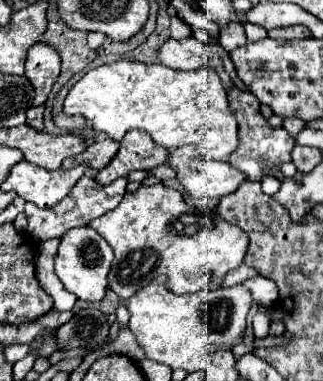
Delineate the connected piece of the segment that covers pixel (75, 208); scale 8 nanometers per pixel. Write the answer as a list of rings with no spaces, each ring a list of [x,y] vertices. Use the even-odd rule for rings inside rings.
[[[81,177],[77,181],[77,185],[73,187],[73,191],[61,201],[57,203],[55,207],[51,209],[39,209],[37,205],[33,203],[27,203],[25,205],[25,215],[29,219],[29,229],[27,233],[35,239],[35,241],[47,241],[47,239],[53,239],[53,237],[61,237],[67,229],[73,229],[73,227],[81,227],[81,225],[87,225],[91,219],[97,219],[101,217],[103,213],[115,209],[123,195],[125,195],[125,185],[127,185],[127,179],[121,177],[109,185],[99,185],[95,179],[91,177]]]

